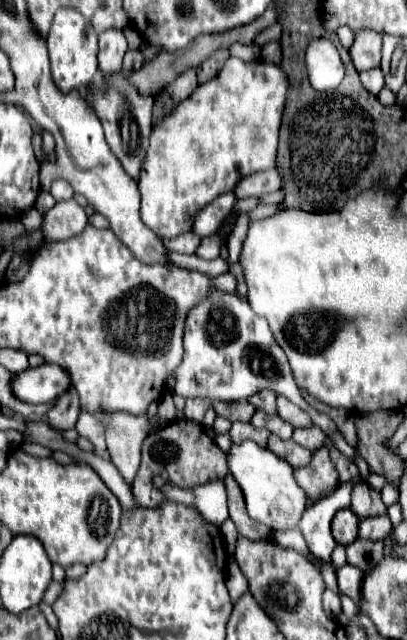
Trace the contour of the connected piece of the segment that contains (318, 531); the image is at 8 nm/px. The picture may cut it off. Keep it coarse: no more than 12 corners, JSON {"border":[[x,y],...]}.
{"border":[[357,476],[305,510],[299,530],[313,556],[331,566],[331,520],[351,504]]}

